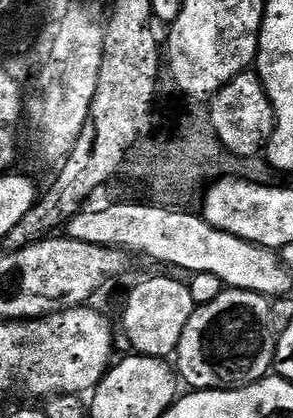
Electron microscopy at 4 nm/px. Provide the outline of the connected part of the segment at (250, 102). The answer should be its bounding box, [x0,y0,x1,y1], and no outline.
[208,71,277,157]

